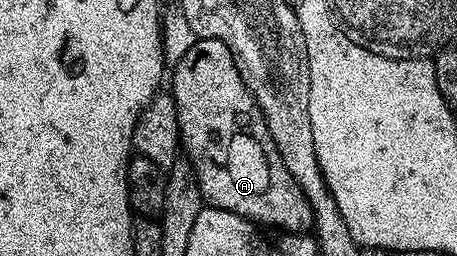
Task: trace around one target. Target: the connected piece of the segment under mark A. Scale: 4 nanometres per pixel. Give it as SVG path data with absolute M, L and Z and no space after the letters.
M198 38L172 69L171 80L172 76L181 147L199 178L206 205L234 212L261 226L274 224L286 233L308 233L314 227L311 206L283 166L265 116L247 90L228 46Z

